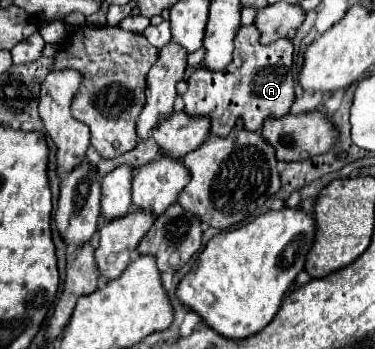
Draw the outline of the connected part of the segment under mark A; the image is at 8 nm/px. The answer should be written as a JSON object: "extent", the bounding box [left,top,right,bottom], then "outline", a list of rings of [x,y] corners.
{"extent":[182,25,294,137],"outline":[[[254,25],[240,27],[234,37],[232,61],[226,69],[210,73],[208,69],[198,67],[188,77],[188,89],[182,95],[184,111],[192,117],[208,117],[210,133],[218,137],[228,137],[236,129],[238,119],[242,119],[244,129],[260,131],[268,117],[284,117],[294,103],[292,53],[294,45],[290,39],[260,45],[258,29],[254,29]]]}

